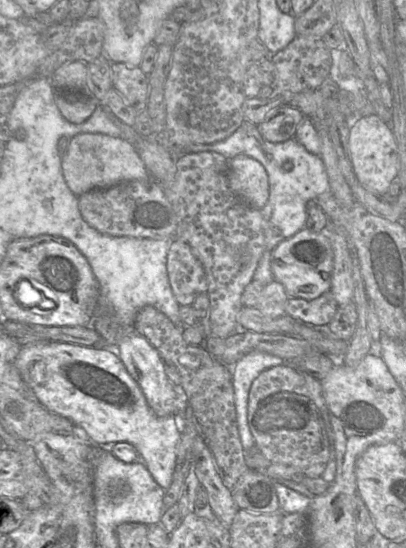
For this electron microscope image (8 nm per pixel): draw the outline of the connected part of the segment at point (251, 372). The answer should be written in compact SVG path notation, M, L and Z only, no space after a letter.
M252 351L245 354L238 362L230 366L237 425L244 451L254 446L254 439L248 425L248 397L252 382L264 370L286 365L296 369L300 374L305 372L294 361L287 361L279 356L265 352Z

